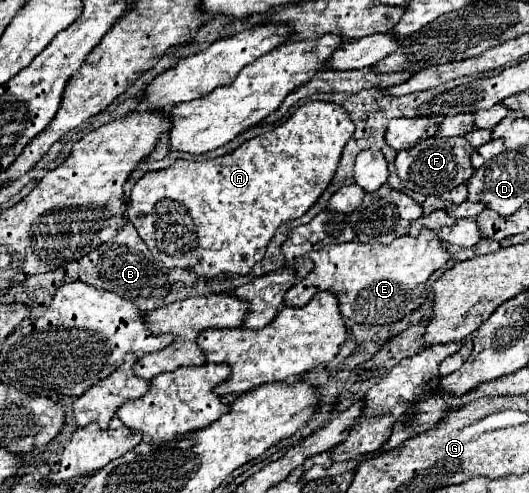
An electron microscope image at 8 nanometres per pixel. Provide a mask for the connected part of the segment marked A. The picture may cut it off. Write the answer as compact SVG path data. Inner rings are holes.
M307 102L299 106L285 124L243 142L231 154L205 162L175 160L169 168L147 172L137 180L137 186L131 188L127 218L137 228L153 258L163 262L165 268L189 268L197 276L217 276L221 272L249 274L253 266L263 260L275 230L283 222L303 216L317 202L333 178L353 130L355 124L339 104Z

